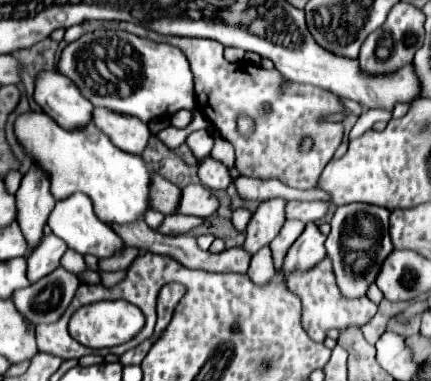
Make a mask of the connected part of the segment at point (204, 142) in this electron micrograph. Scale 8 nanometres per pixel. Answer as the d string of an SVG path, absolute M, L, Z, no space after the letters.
M197 130L197 132L189 134L187 144L189 144L189 148L193 150L193 154L197 158L205 158L205 156L211 154L213 144L215 144L215 138L207 130Z

